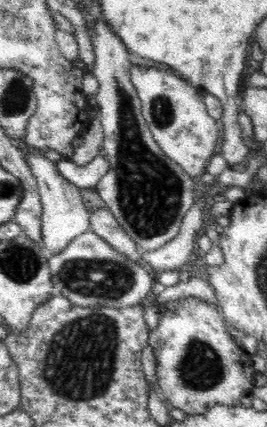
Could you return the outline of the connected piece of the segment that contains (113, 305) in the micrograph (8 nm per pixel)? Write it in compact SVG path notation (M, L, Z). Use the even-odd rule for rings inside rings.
M92 230L72 238L72 242L64 247L55 255L50 255L49 268L51 271L51 280L53 282L53 291L66 297L72 305L82 308L104 307L110 309L122 309L125 307L134 307L143 305L146 296L154 284L153 273L144 266L134 263L134 261L124 257L115 248L112 248L101 236L98 236Z

